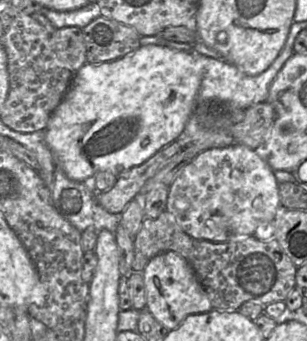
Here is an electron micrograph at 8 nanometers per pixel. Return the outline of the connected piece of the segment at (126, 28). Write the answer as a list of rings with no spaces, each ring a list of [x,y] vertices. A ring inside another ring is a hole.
[[[103,16],[82,30],[86,41],[86,60],[90,64],[117,60],[141,46],[141,36],[133,27]]]

